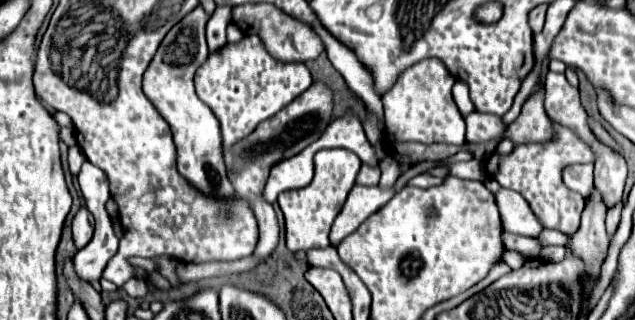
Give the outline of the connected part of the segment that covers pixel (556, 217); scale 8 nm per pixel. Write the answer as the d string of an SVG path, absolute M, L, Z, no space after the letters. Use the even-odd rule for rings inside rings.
M554 123L556 139L550 143L528 143L514 147L510 155L496 155L494 151L486 160L486 171L492 179L496 179L504 189L518 191L530 205L532 213L540 221L544 229L556 229L564 235L572 237L580 227L580 213L584 209L584 199L574 195L562 181L562 169L574 163L592 163L594 153L584 145L584 141L576 139L570 129L564 129L560 123Z

